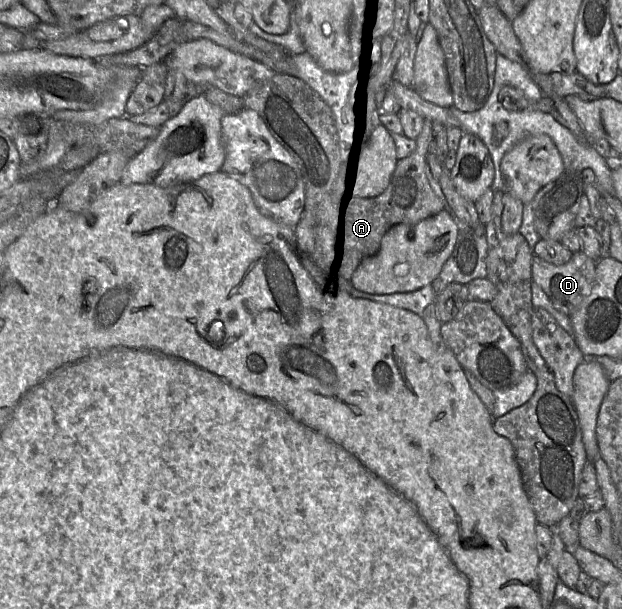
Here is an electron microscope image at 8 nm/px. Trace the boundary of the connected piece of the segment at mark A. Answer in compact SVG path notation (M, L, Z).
M427 120L422 133L415 139L417 147L408 157L399 159L387 189L373 199L350 195L337 205L332 216L334 251L339 274L350 282L360 264L375 255L384 235L397 224L415 224L444 210L427 178L425 167L428 149L435 140L432 122Z

